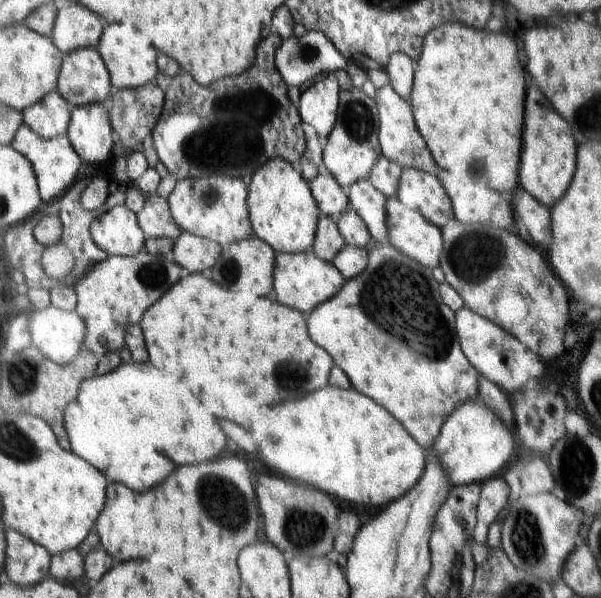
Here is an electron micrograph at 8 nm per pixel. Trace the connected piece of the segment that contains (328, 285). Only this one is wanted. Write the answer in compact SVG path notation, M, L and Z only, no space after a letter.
M312 249L298 254L275 253L272 296L280 304L307 315L311 310L342 290L345 281L342 273L333 263L318 258Z

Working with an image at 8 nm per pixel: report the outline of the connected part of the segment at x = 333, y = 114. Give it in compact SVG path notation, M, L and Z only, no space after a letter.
M334 75L321 76L301 90L296 114L303 124L314 128L321 141L328 138L336 124L340 93Z

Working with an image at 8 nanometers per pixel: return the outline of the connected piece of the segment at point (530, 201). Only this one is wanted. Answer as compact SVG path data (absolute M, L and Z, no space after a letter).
M526 191L518 198L514 207L517 223L521 231L532 244L544 244L544 240L553 243L551 228L551 209L538 202Z

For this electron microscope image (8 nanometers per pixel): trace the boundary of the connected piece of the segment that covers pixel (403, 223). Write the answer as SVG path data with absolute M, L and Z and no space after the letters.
M397 196L386 200L386 226L388 242L398 252L426 268L438 266L444 248L441 229L404 206Z

